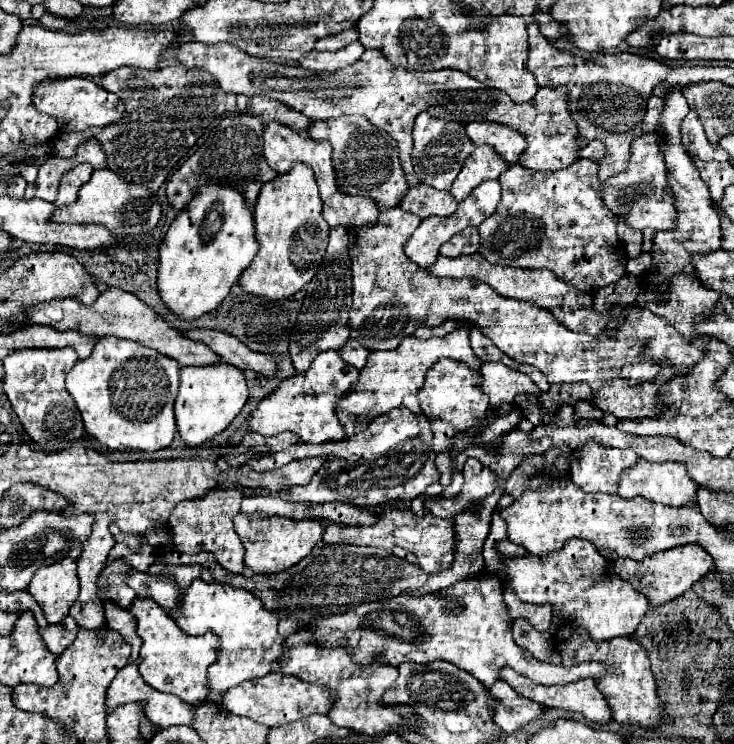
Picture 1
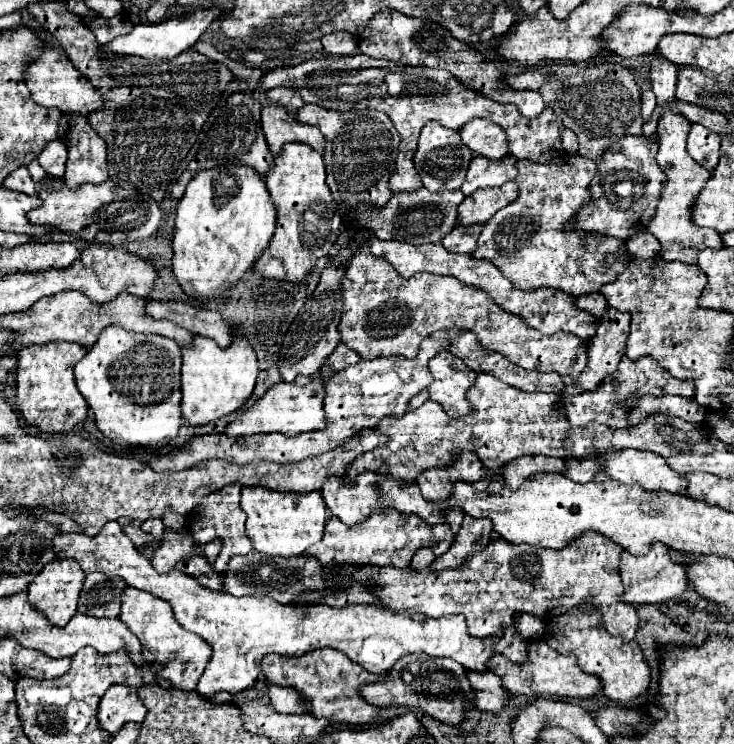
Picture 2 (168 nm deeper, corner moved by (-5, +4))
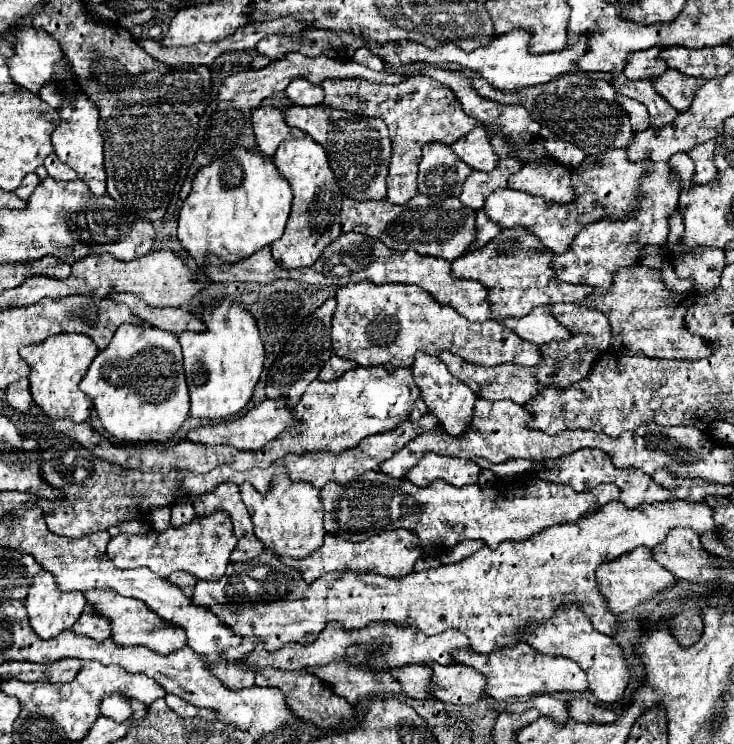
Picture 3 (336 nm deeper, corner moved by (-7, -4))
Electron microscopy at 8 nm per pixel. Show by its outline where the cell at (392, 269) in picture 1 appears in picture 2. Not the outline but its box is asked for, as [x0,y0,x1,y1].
[340,245,586,377]

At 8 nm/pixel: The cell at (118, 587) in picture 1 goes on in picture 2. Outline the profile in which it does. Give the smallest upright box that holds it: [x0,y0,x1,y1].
[78,573,126,617]

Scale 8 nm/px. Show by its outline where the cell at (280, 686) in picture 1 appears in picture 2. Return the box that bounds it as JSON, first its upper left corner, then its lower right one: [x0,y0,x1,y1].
[268,685,306,713]

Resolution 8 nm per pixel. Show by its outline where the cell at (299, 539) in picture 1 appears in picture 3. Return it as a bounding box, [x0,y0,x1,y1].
[242,469,324,559]

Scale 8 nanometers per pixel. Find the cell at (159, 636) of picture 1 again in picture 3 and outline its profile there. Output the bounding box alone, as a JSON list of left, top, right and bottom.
[84,589,186,655]

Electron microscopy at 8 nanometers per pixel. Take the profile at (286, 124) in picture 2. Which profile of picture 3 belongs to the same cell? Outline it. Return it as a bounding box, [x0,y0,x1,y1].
[252,105,306,157]

